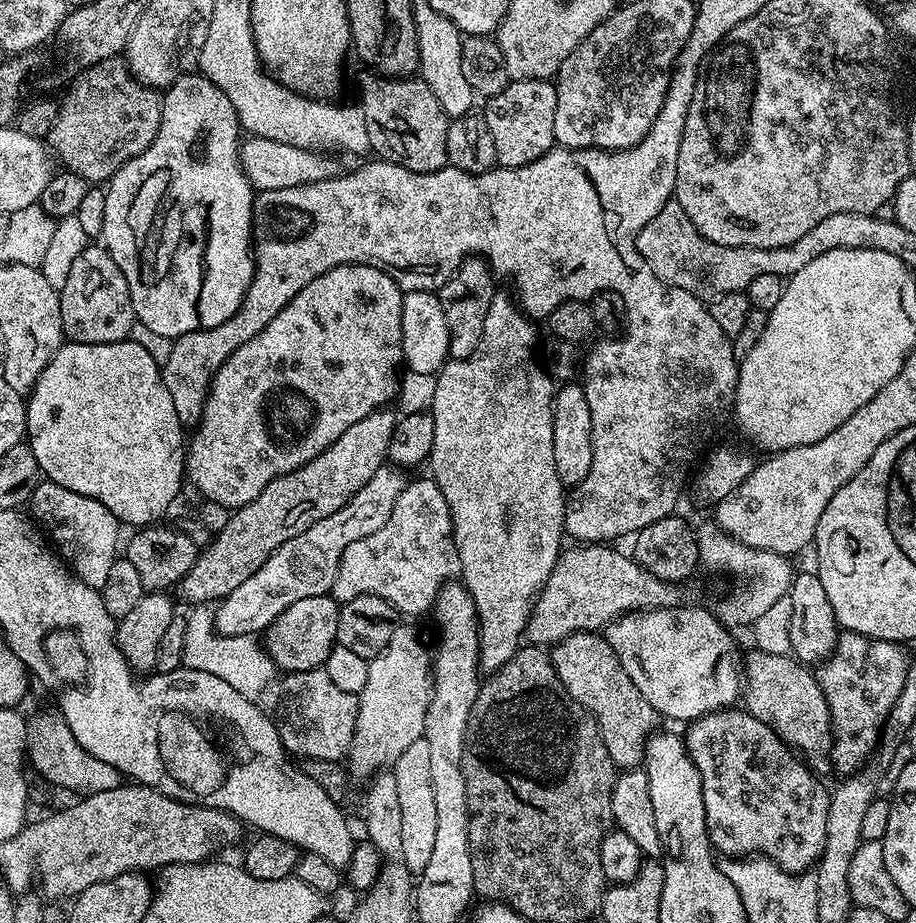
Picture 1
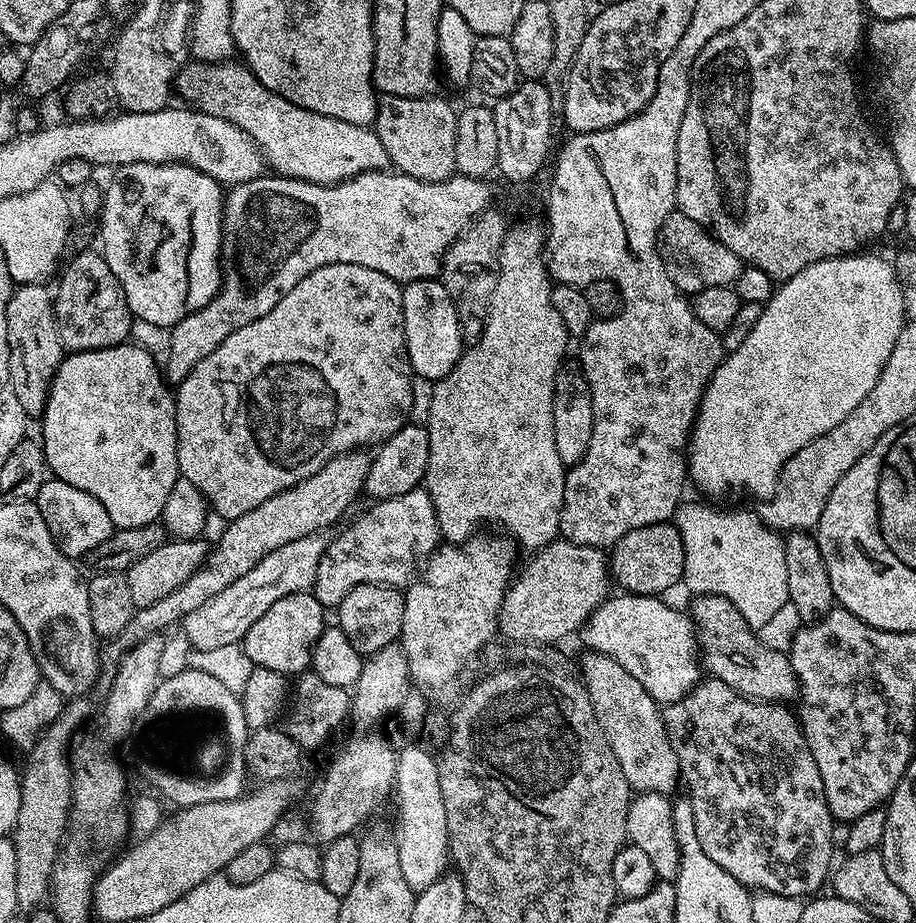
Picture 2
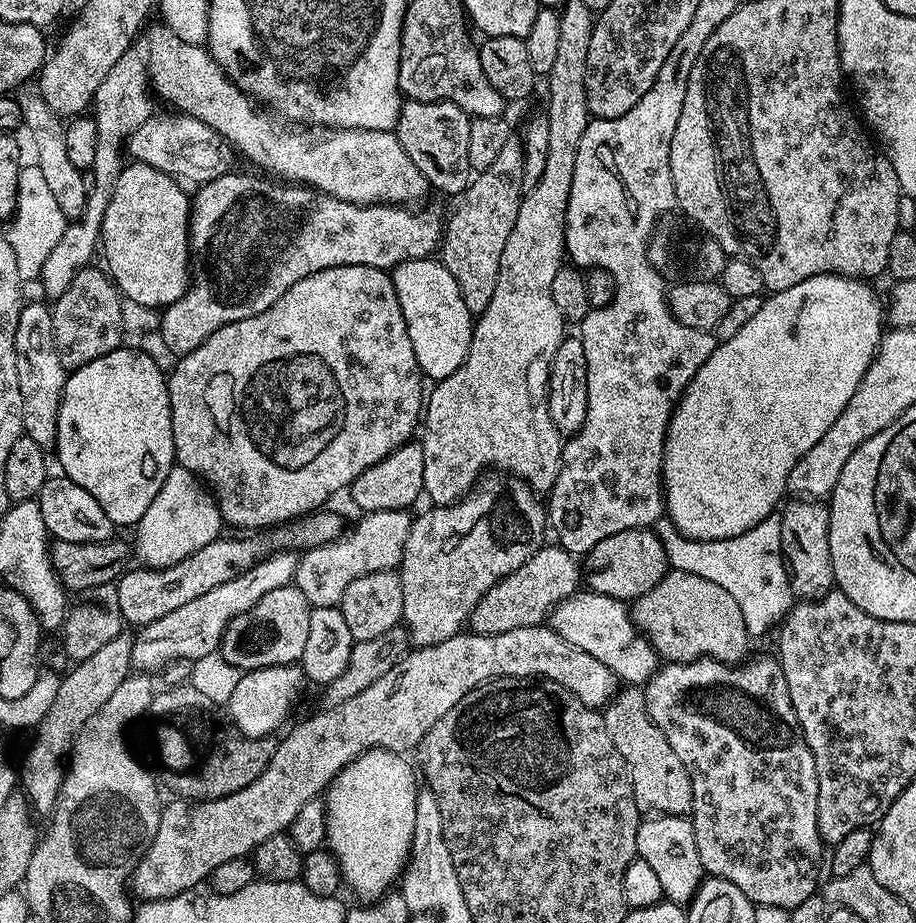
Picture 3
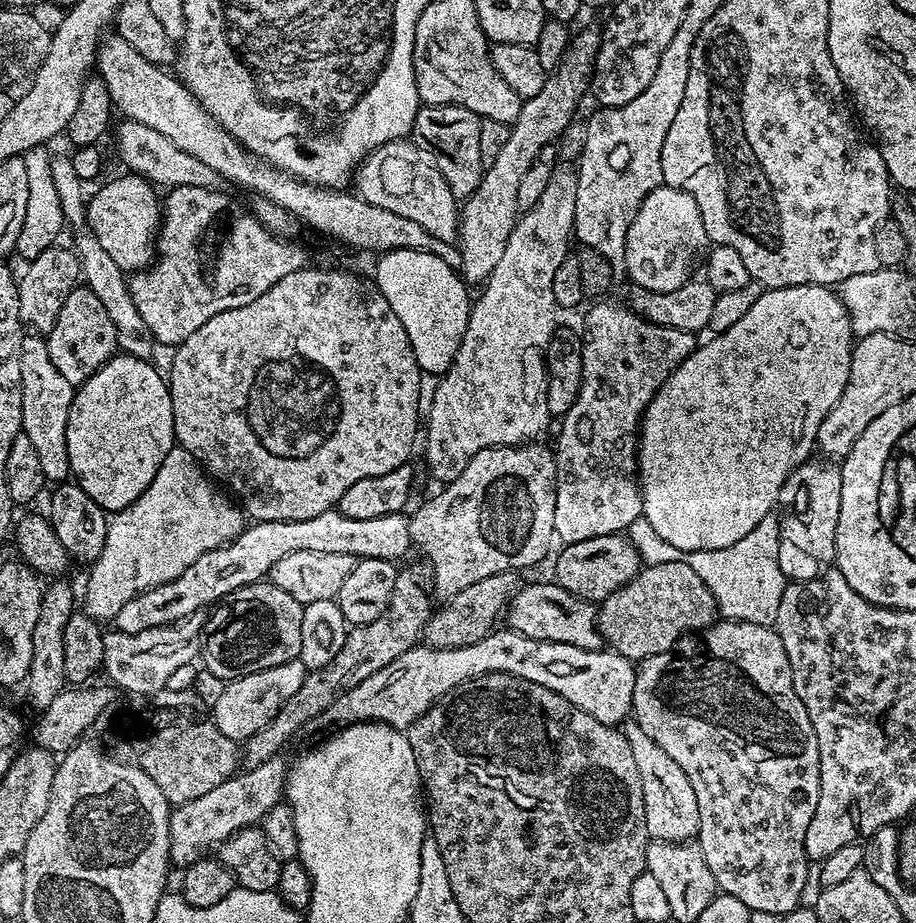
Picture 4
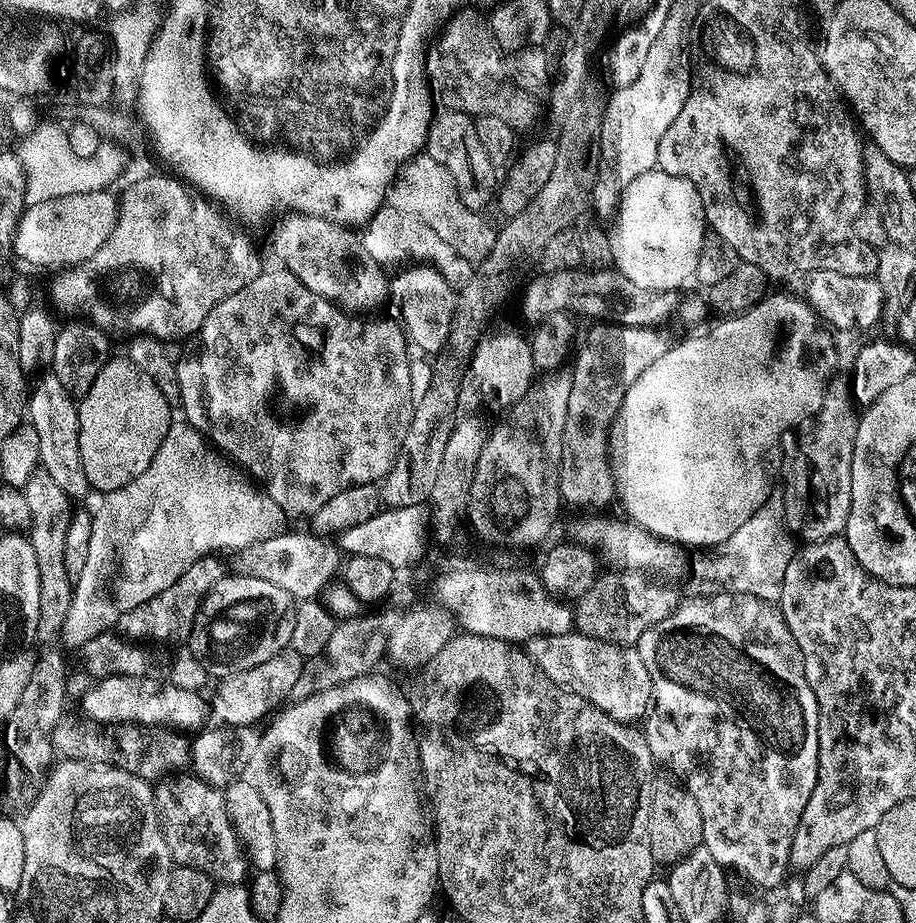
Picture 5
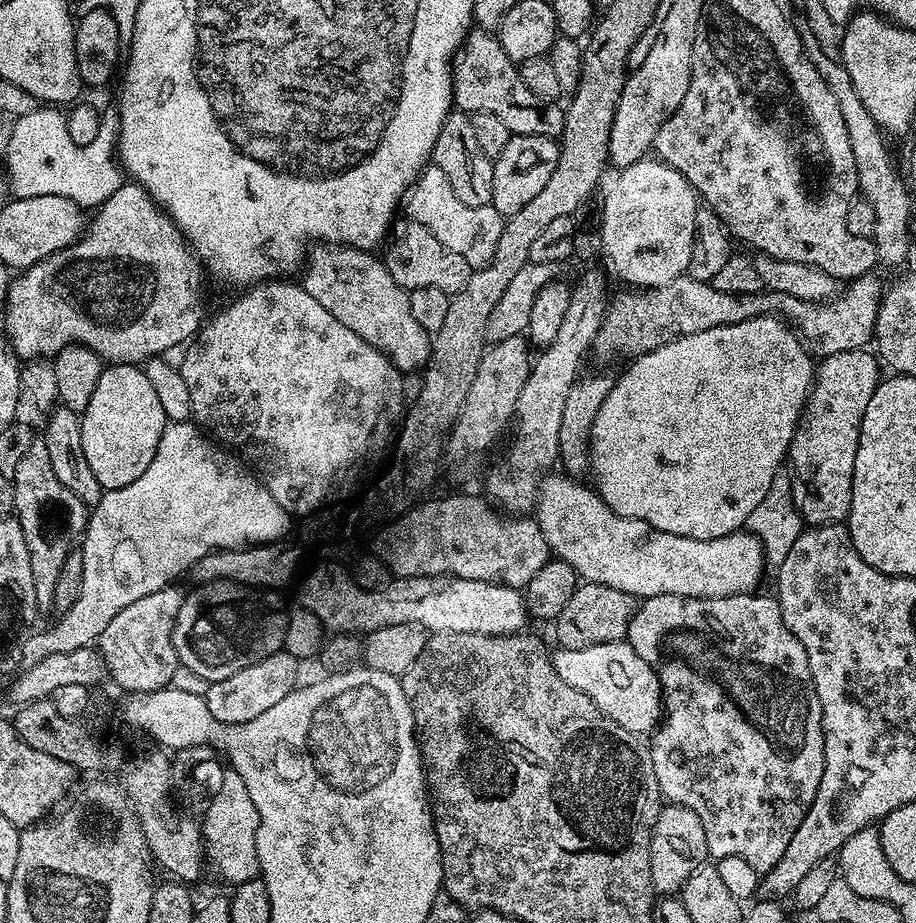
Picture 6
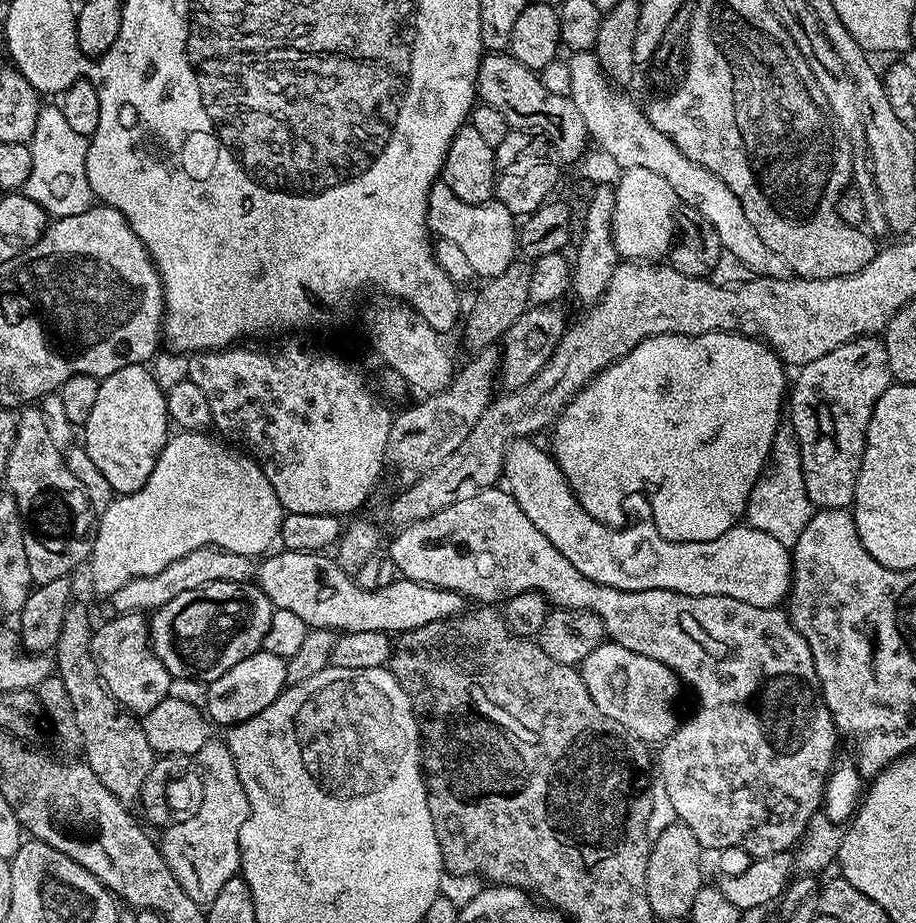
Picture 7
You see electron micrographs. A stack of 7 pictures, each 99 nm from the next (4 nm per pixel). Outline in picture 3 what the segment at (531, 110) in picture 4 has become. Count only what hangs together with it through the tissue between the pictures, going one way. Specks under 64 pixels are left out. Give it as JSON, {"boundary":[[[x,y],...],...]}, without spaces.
{"boundary":[[[510,138],[506,146],[502,146],[498,158],[494,158],[486,170],[475,173],[468,187],[455,197],[453,204],[456,205],[452,213],[446,216],[442,228],[439,259],[458,282],[462,299],[473,314],[484,312],[486,306],[490,306],[490,298],[498,282],[502,250],[506,250],[506,238],[510,238],[510,230],[514,230],[520,202],[526,191],[522,186],[523,161],[523,143],[519,139]]]}

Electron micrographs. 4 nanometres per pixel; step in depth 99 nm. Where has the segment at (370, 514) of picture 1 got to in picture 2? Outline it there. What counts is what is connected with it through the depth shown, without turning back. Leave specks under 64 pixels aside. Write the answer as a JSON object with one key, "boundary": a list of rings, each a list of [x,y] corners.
{"boundary":[[[324,532],[306,534],[306,538],[298,538],[298,542],[286,542],[286,546],[278,546],[274,554],[266,554],[250,574],[242,574],[238,582],[226,586],[222,594],[214,594],[210,602],[198,606],[192,614],[186,614],[182,621],[182,635],[192,643],[195,651],[218,650],[218,646],[240,644],[246,630],[278,602],[278,598],[286,598],[295,592],[306,592],[311,589],[318,574],[318,562],[322,562],[324,552],[328,548],[329,537]]]}

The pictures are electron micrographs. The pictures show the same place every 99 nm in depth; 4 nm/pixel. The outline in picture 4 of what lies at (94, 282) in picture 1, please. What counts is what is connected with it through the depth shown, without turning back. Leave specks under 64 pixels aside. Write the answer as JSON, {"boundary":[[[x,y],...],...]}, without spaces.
{"boundary":[[[77,286],[62,302],[58,322],[46,333],[50,362],[54,362],[58,374],[74,386],[87,382],[105,362],[117,355],[115,326],[110,314],[102,306],[101,299],[87,286]]]}

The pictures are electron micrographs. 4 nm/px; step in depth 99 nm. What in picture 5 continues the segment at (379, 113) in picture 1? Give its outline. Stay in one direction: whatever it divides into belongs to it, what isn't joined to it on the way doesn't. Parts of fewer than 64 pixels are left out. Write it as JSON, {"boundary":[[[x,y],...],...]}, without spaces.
{"boundary":[[[437,111],[428,128],[426,155],[434,158],[434,162],[439,162],[441,166],[446,166],[450,178],[454,178],[458,198],[462,198],[462,202],[466,202],[470,210],[484,212],[487,209],[487,204],[490,204],[498,188],[498,168],[490,162],[490,157],[478,139],[478,130],[473,117],[467,116],[464,112]]]}

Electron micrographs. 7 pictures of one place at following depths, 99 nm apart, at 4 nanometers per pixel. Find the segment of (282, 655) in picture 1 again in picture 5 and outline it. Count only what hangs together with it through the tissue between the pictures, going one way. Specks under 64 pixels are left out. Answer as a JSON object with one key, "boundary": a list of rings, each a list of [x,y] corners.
{"boundary":[[[225,574],[204,596],[204,601],[200,604],[195,618],[190,622],[189,628],[192,629],[188,632],[187,651],[191,652],[194,658],[198,658],[198,662],[202,662],[202,666],[207,670],[209,677],[212,678],[223,678],[225,676],[233,676],[234,674],[242,674],[242,670],[251,670],[254,666],[262,666],[262,662],[270,662],[270,658],[274,658],[291,645],[292,635],[294,634],[296,605],[297,601],[293,600],[290,594],[286,594],[286,590],[282,590],[279,586],[273,586],[271,582],[262,582],[260,578],[250,578],[249,576],[239,574]]]}

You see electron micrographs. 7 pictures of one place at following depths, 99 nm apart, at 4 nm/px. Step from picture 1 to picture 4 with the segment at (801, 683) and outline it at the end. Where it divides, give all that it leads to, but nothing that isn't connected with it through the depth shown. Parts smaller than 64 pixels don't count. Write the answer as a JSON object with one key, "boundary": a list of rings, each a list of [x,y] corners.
{"boundary":[[[682,560],[641,567],[628,584],[614,590],[605,600],[599,602],[596,624],[600,628],[601,641],[611,651],[619,652],[627,660],[641,662],[651,655],[673,651],[685,636],[711,627],[717,616],[716,600],[710,590],[705,582],[698,578],[698,574]]]}

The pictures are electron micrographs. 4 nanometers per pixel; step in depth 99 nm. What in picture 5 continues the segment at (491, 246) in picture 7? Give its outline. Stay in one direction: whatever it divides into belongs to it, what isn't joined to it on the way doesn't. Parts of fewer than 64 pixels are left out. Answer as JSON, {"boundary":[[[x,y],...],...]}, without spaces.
{"boundary":[[[417,154],[401,166],[396,173],[386,197],[387,203],[394,210],[402,210],[402,214],[410,214],[410,218],[418,218],[418,222],[430,226],[438,238],[442,238],[462,258],[469,260],[473,266],[482,263],[490,246],[494,246],[497,229],[487,220],[484,212],[475,212],[458,198],[458,190],[454,186],[454,178],[446,171],[446,166],[434,162],[426,154]]]}

